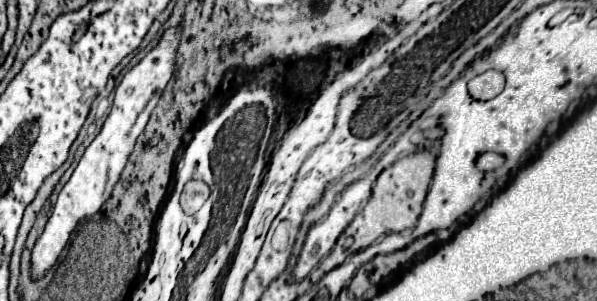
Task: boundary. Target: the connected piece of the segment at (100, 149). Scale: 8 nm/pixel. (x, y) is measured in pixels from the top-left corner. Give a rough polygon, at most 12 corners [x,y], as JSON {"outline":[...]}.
{"outline":[[182,24],[124,74],[100,134],[60,190],[32,278],[96,214],[172,78]]}

